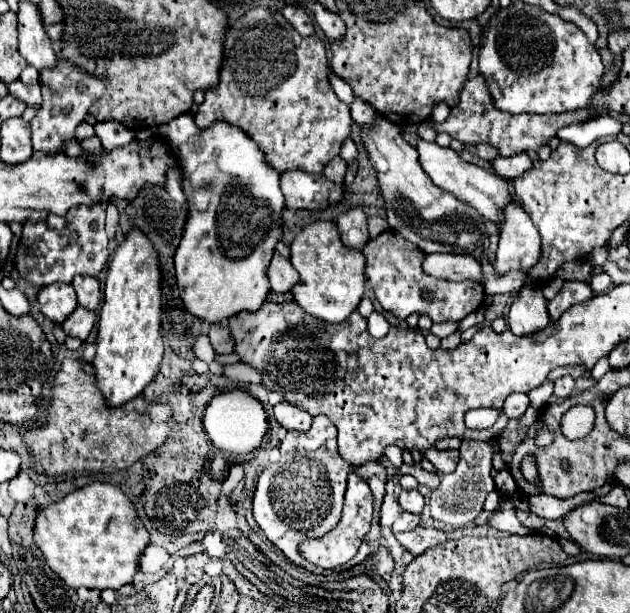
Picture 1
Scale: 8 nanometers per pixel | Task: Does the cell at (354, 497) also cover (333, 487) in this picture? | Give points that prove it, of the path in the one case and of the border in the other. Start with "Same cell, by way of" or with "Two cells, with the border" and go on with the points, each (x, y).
Two cells, with the border (302, 556), (299, 548), (303, 542), (321, 538), (327, 532), (334, 530), (341, 521), (348, 475), (351, 472), (359, 474), (369, 484), (373, 498)

